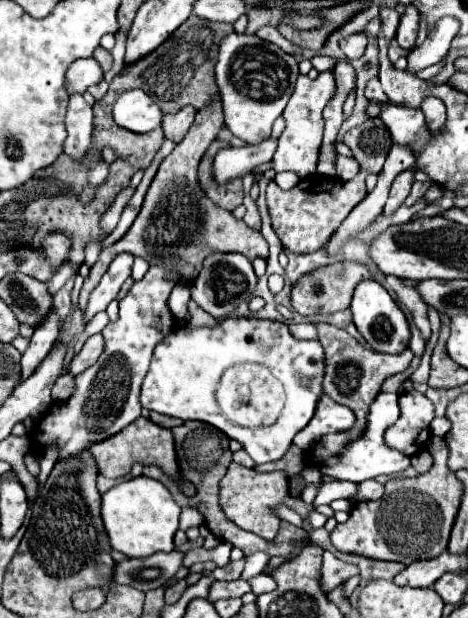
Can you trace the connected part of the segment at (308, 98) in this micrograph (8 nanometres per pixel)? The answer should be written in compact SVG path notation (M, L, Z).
M319 73L319 77L313 81L307 75L299 75L295 91L283 111L283 117L287 121L285 131L279 137L279 147L273 155L273 169L275 171L293 171L299 175L299 179L311 177L317 169L317 155L323 141L323 109L327 101L333 99L335 93L335 81L333 73Z

